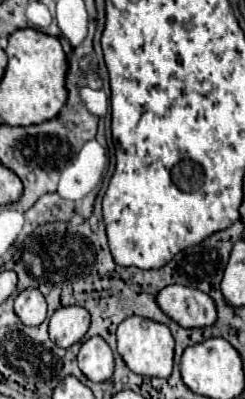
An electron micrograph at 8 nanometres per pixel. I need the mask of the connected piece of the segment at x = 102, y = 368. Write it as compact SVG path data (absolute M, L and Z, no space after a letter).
M91 337L81 345L79 369L95 383L105 383L113 375L113 351L101 337Z

